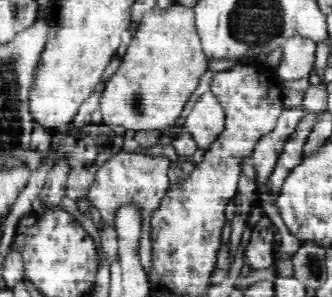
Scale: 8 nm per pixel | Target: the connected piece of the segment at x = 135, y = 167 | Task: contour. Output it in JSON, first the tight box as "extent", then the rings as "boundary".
{"extent":[88,151,171,268],"boundary":[[[124,151],[111,154],[107,160],[103,160],[95,172],[92,185],[89,187],[88,195],[94,202],[94,205],[100,211],[101,217],[109,225],[112,225],[114,218],[113,208],[117,208],[119,204],[125,204],[131,200],[138,200],[144,204],[145,214],[145,234],[141,240],[141,259],[145,268],[150,262],[150,239],[149,239],[149,220],[151,212],[159,206],[161,198],[165,196],[168,187],[170,186],[169,168],[171,168],[171,160],[163,156],[150,156],[143,153]]]}

